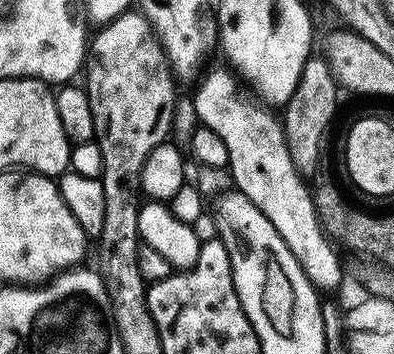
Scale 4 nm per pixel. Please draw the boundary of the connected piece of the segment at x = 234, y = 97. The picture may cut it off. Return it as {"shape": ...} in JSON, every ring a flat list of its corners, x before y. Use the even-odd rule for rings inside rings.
{"shape":[[231,70,216,71,200,88,196,91,196,115,200,118,199,122,205,127,209,127,222,141,228,150,228,167,232,171,232,179,235,190,242,192,246,198,254,204,261,213,278,229,282,241,294,253,302,273,317,292,336,291,340,287,340,282,344,279,344,267,340,264,340,259,336,256,334,248,328,244,326,233,322,228,320,216,316,214,316,205,314,195,311,190,304,188,302,177,297,171,296,166,292,164,292,158,288,152,288,144,284,141,284,129,279,118,276,119,263,106,255,107,252,103,247,103,240,96,240,91,236,88,238,79]]}

